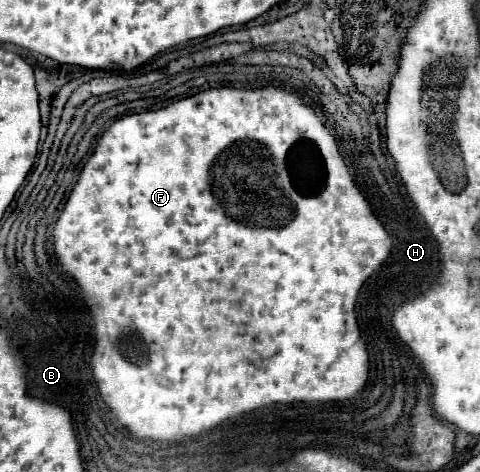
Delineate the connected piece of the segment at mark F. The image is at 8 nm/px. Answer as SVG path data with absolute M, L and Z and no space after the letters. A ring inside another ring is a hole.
M233 86L207 88L167 107L123 116L113 122L99 138L91 158L85 162L83 172L55 222L53 246L59 266L75 280L81 298L89 302L91 308L95 348L89 366L99 396L135 440L183 442L217 428L237 414L245 414L247 408L295 402L345 402L361 396L365 390L369 380L369 352L353 310L365 280L391 256L393 240L355 186L349 168L339 154L335 136L317 112L293 90L275 86L257 90ZM249 362L263 362L265 366L257 368Z

